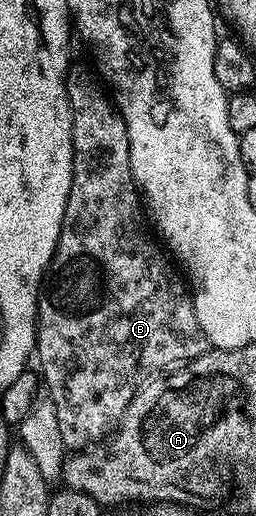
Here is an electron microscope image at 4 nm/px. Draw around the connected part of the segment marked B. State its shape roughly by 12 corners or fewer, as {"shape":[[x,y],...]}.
{"shape":[[68,73],[74,177],[36,364],[67,450],[208,350],[128,130]]}

